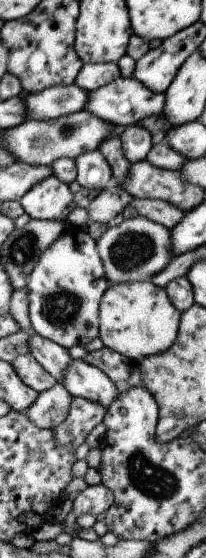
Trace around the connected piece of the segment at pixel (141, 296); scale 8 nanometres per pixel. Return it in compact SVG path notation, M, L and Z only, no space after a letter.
M149 282L109 285L99 305L98 337L102 345L131 361L163 353L176 341L180 313L173 307L164 288Z

